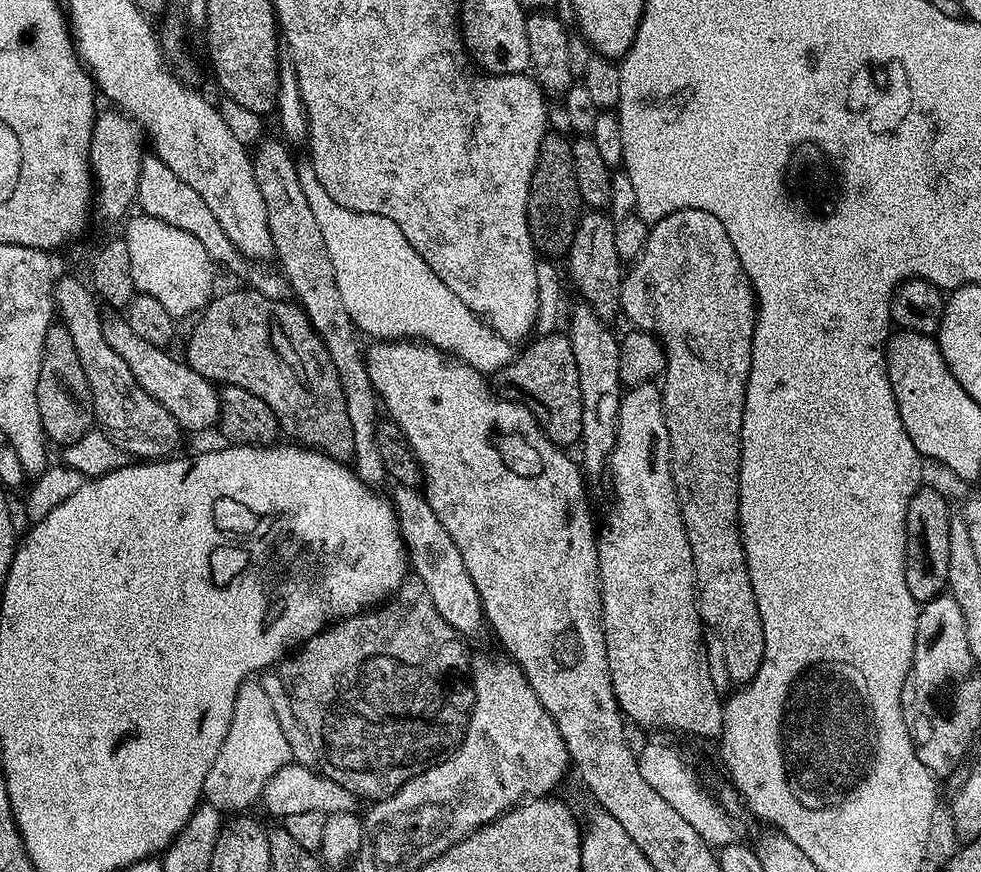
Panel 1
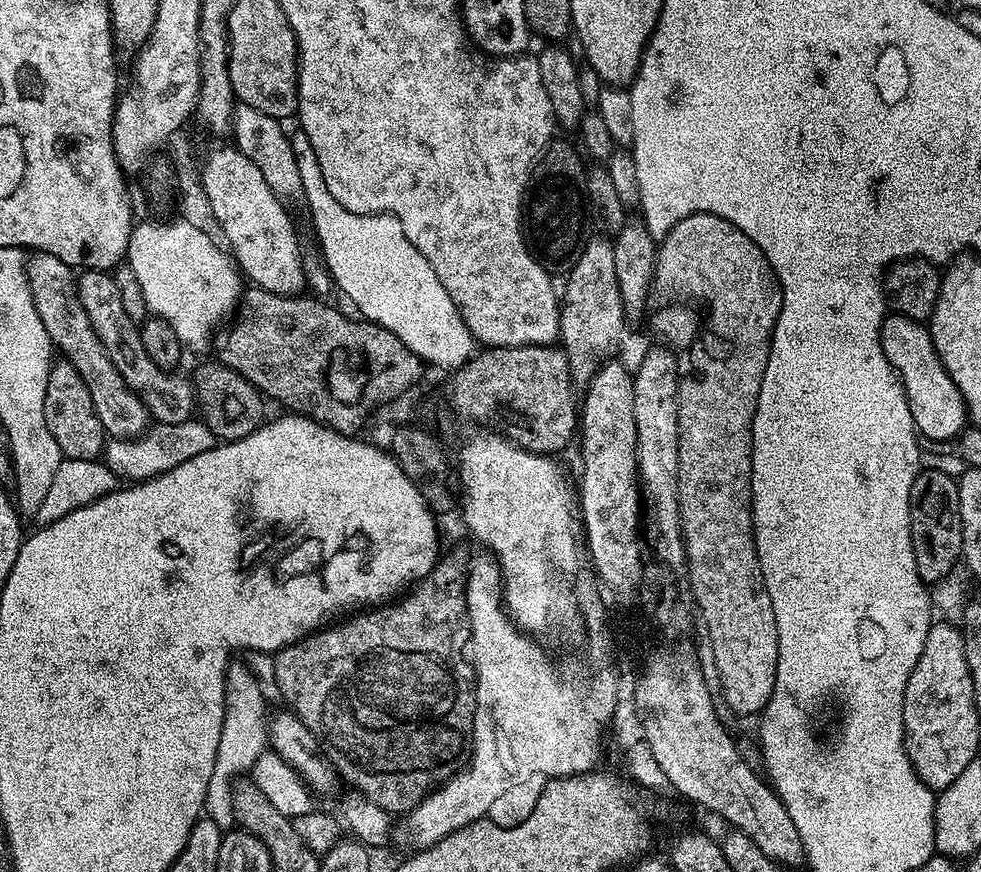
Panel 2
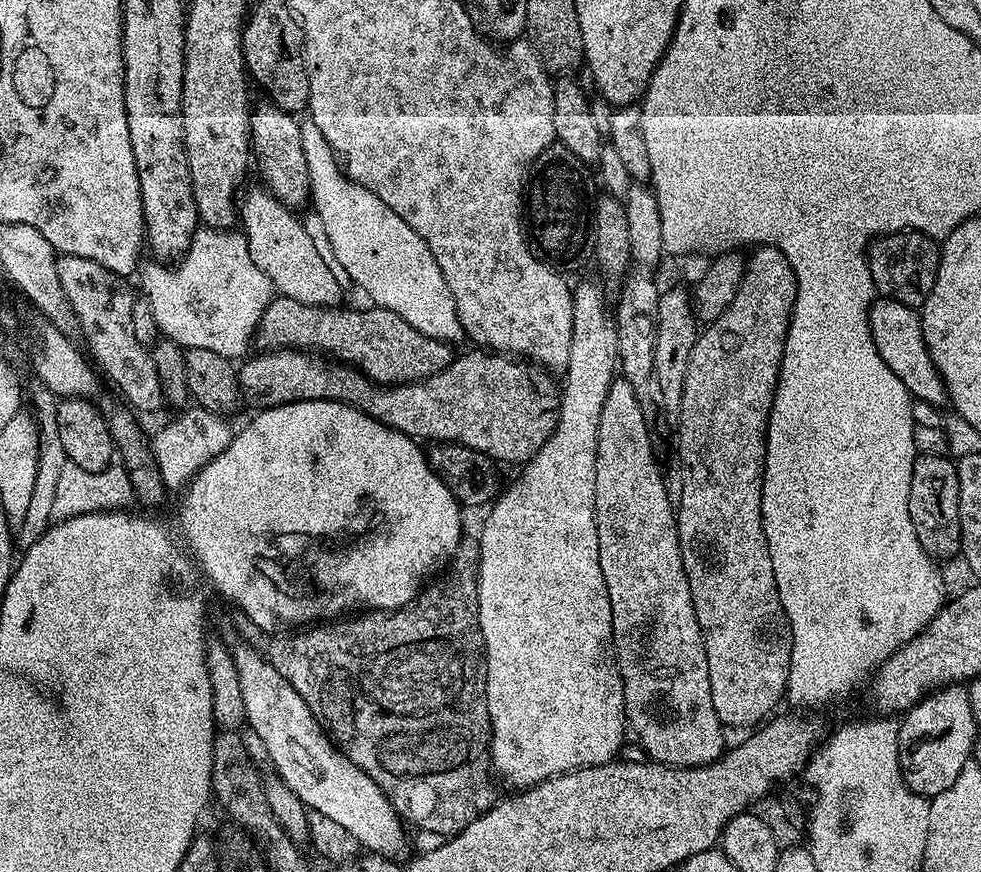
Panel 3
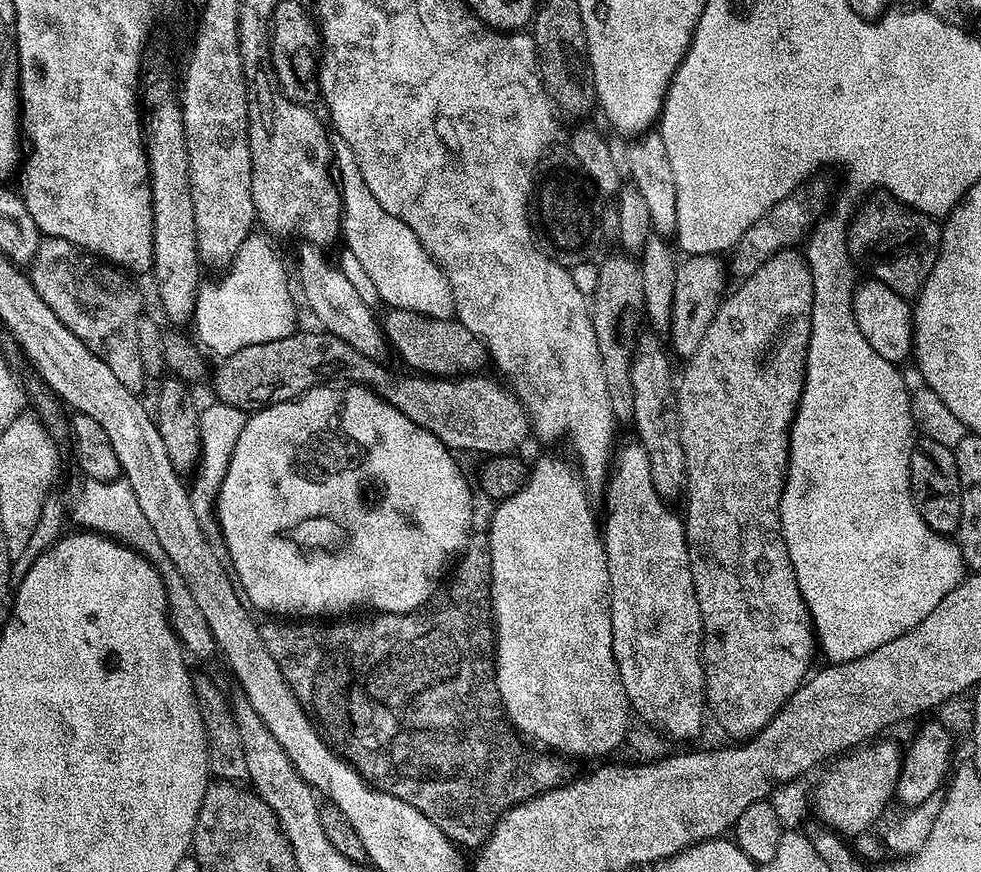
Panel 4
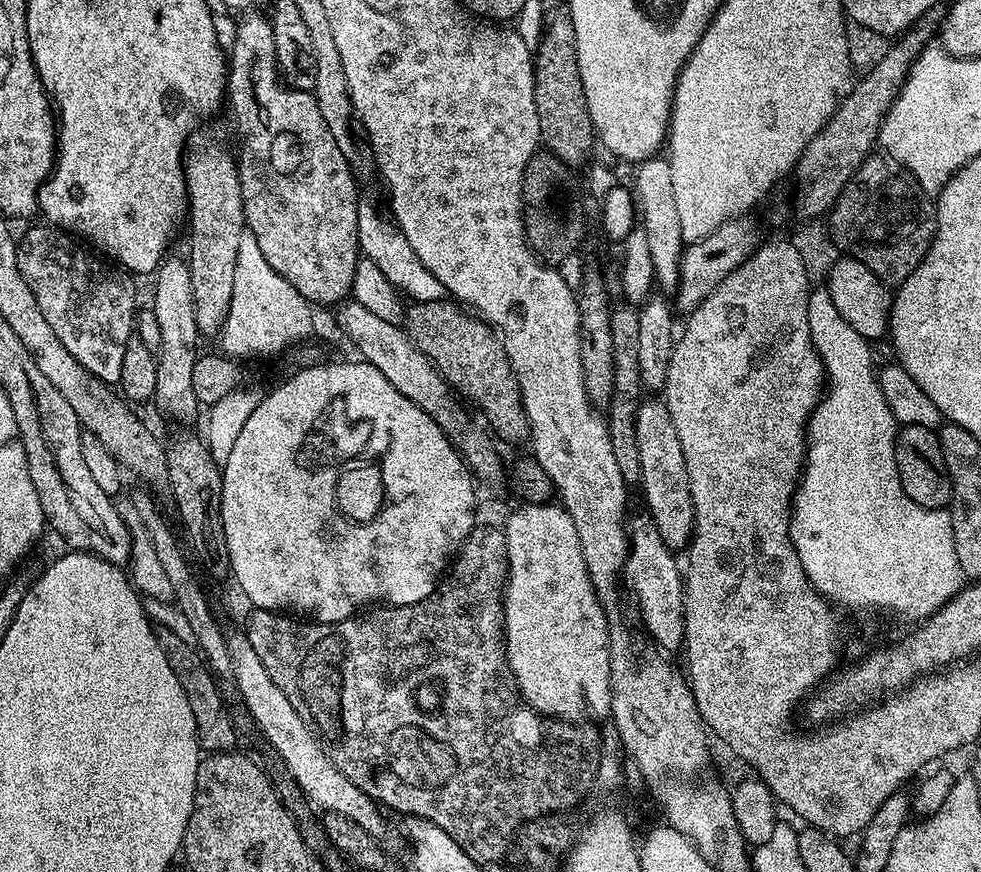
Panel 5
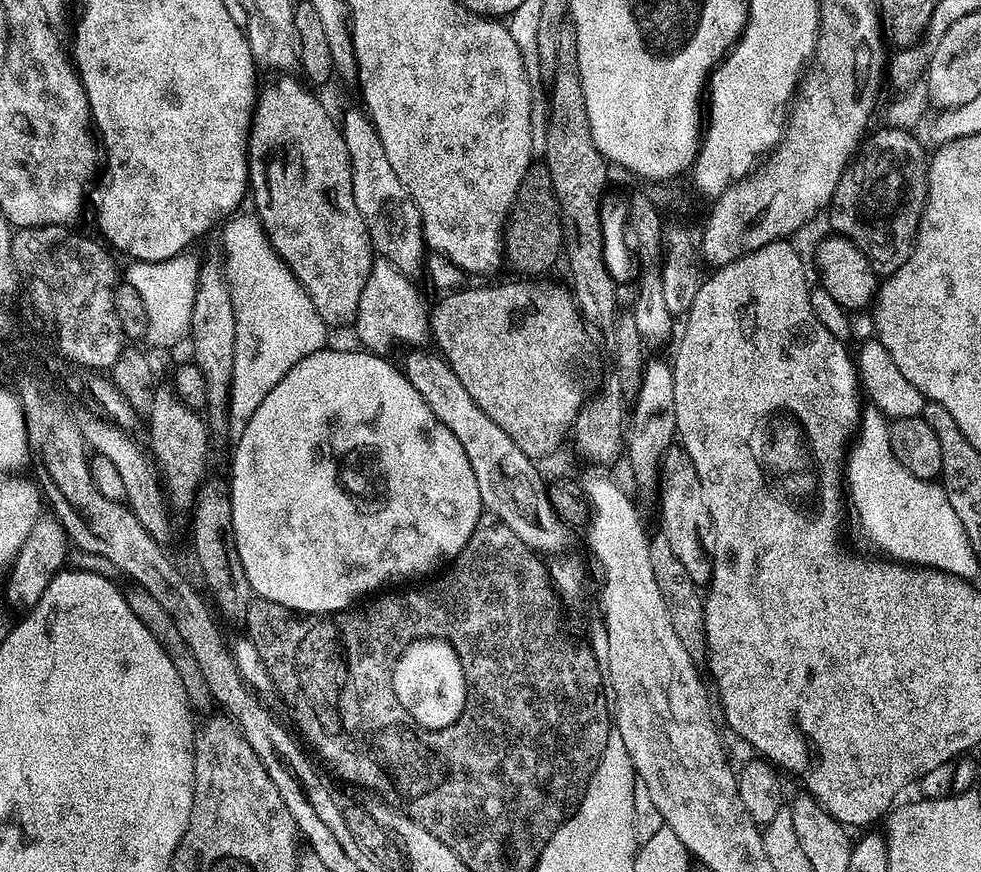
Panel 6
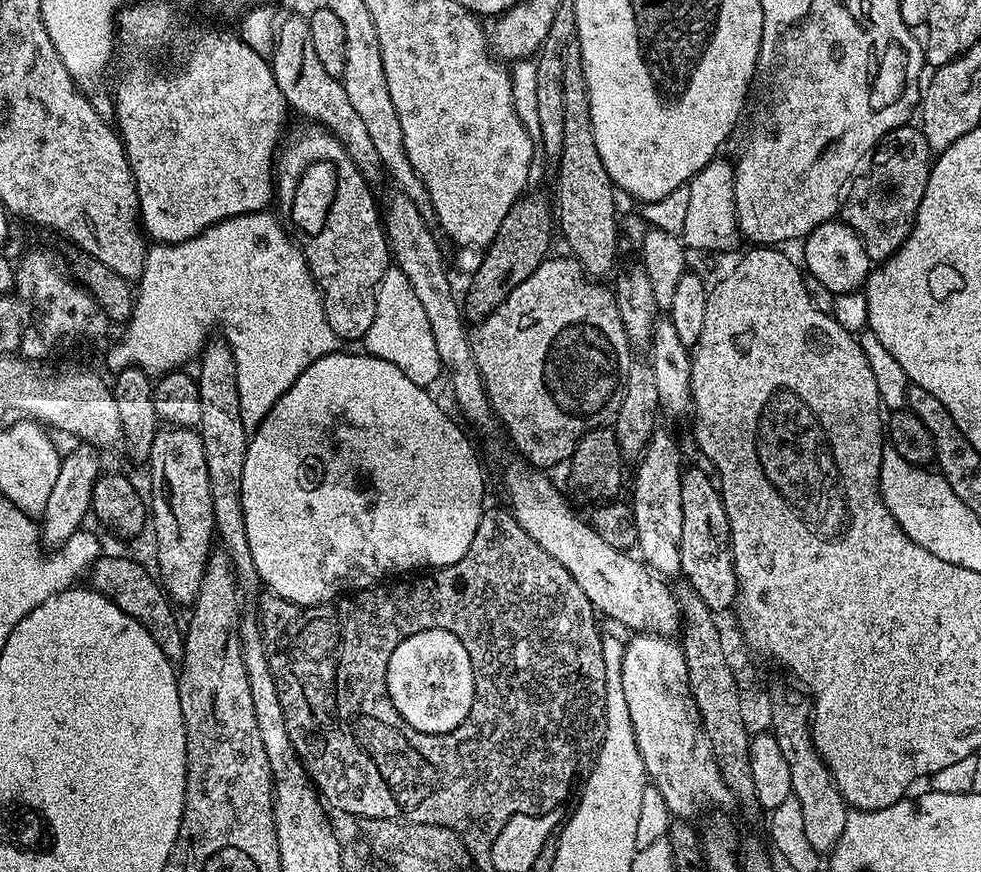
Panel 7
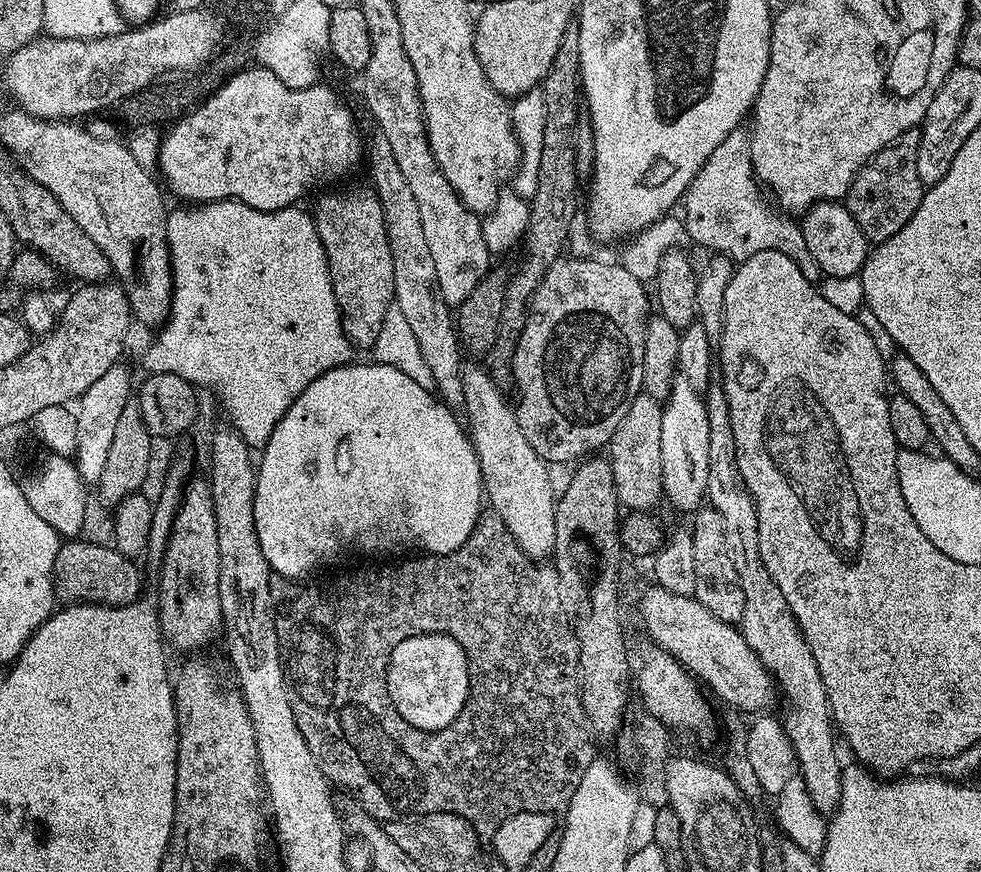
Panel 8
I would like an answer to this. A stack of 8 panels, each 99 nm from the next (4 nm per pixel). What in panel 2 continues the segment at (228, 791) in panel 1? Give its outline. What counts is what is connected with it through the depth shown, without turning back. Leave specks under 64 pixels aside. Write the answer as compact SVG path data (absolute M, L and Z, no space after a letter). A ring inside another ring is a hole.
M239 658L233 659L226 670L226 690L224 691L224 725L218 742L218 754L214 762L214 774L210 774L210 786L206 786L206 798L204 799L204 812L207 819L214 821L221 830L228 830L233 827L232 818L232 790L236 775L240 771L251 769L252 763L260 755L261 745L256 745L256 740L248 736L248 708L260 708L264 704L264 692L260 689L260 680L243 664Z

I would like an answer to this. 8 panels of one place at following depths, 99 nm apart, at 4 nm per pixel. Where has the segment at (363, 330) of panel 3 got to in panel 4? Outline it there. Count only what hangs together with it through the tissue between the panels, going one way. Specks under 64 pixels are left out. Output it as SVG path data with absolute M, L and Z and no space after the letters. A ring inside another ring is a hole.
M388 308L382 316L384 338L388 347L400 355L404 364L409 364L411 371L429 378L455 378L465 374L476 374L486 364L484 343L473 332L466 330L460 321L439 320L411 312L405 308Z

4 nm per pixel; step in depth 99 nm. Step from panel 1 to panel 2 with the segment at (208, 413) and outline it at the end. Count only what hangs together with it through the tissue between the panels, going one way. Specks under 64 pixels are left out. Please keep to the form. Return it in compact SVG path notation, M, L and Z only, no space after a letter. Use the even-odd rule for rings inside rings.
M84 270L79 273L76 286L82 306L86 306L86 314L90 318L90 326L102 338L102 346L110 354L114 366L118 366L118 374L142 398L142 402L148 410L149 417L156 424L173 424L174 422L186 422L193 419L197 411L196 389L192 387L191 379L187 375L179 376L179 371L169 370L158 366L154 358L142 346L140 329L137 321L126 314L126 306L122 306L122 294L118 290L118 282L115 275L104 270Z

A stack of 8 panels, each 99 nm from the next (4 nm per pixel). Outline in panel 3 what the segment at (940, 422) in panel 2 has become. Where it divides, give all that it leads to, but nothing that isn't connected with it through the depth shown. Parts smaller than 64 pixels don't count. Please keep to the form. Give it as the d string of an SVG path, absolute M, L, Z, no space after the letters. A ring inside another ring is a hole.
M880 298L868 311L868 325L874 346L878 346L878 354L882 354L882 362L886 362L886 366L890 366L890 370L894 370L898 378L902 378L909 394L919 403L920 400L924 404L945 403L944 380L930 358L921 313L909 304L891 298Z

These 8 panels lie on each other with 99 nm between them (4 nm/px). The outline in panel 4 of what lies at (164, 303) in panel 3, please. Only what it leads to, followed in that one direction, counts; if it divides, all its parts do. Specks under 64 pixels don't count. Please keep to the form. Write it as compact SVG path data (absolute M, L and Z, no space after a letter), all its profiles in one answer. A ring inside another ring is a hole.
M253 231L246 242L242 242L238 254L221 275L225 276L217 284L205 283L196 295L196 308L190 324L196 327L195 339L209 353L217 352L220 358L233 356L246 346L274 342L297 331L297 297L293 285L292 288L288 285L284 264L276 257L271 242L263 231Z

